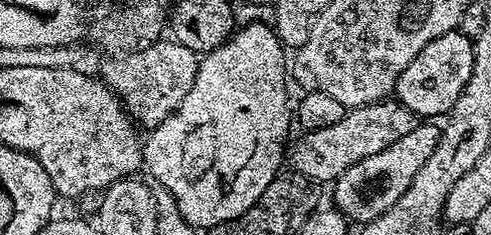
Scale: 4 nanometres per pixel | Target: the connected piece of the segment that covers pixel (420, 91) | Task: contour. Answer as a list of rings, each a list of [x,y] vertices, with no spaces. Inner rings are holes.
[[[458,30],[441,34],[441,38],[433,38],[433,42],[429,42],[429,46],[425,46],[425,50],[421,50],[409,66],[405,66],[401,78],[397,78],[394,99],[417,118],[446,117],[469,82],[469,74],[473,74],[474,49],[472,37]]]

